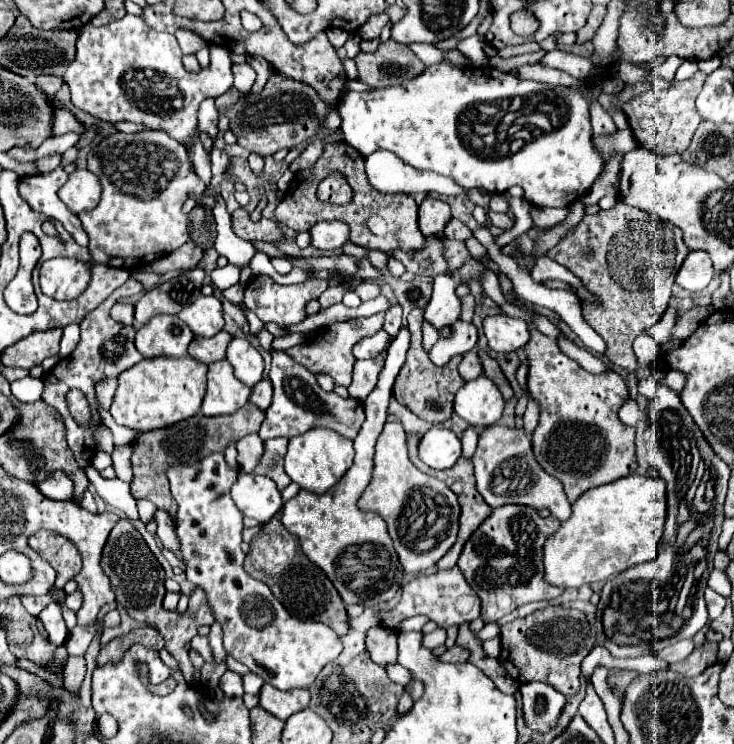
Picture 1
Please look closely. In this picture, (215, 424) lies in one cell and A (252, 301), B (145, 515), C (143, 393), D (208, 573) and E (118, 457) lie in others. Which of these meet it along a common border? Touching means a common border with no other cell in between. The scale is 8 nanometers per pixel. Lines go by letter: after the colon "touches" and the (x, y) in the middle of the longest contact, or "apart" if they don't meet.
A: apart
B: touches (150, 501)
C: touches (171, 424)
D: touches (169, 482)
E: touches (131, 463)

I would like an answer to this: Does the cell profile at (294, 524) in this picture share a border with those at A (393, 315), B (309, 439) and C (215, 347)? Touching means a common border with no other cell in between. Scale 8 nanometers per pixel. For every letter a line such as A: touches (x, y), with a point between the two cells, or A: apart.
A: touches (397, 334)
B: touches (338, 479)
C: apart

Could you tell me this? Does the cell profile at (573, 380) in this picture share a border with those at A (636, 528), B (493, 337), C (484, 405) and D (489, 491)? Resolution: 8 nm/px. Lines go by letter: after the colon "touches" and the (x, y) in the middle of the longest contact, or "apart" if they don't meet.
A: touches (587, 490)
B: touches (529, 335)
C: apart
D: touches (548, 472)

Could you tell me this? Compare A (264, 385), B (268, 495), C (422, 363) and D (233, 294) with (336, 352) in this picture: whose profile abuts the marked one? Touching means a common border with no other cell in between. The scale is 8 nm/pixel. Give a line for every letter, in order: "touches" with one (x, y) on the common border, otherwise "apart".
A: apart
B: apart
C: apart
D: apart

